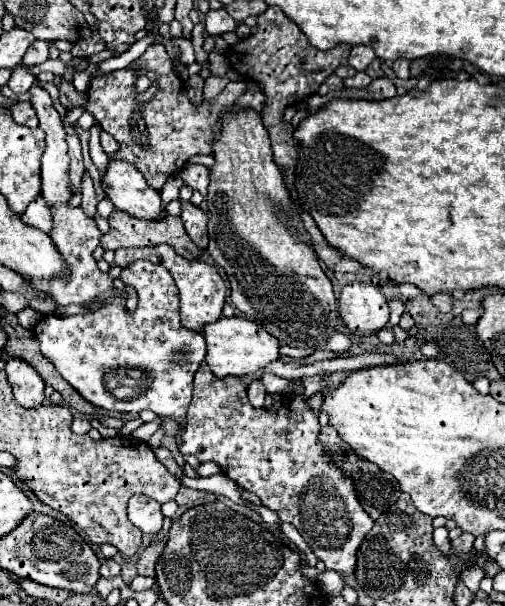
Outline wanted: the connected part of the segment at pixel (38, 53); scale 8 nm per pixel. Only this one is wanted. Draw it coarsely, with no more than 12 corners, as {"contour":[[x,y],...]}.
{"contour":[[36,40],[24,54],[24,64],[34,66],[48,60],[48,42]]}

